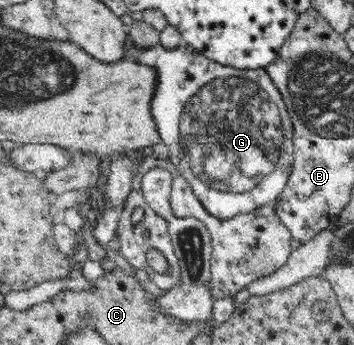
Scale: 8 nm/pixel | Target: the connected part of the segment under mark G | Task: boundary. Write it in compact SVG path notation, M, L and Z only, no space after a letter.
M127 42L126 46L125 58L154 66L158 72L151 110L162 138L161 144L167 148L167 158L187 180L195 197L211 217L231 220L263 206L274 208L291 173L294 142L292 118L267 71L223 66L187 44L175 50L167 50L160 44L150 49L135 49L131 42Z

